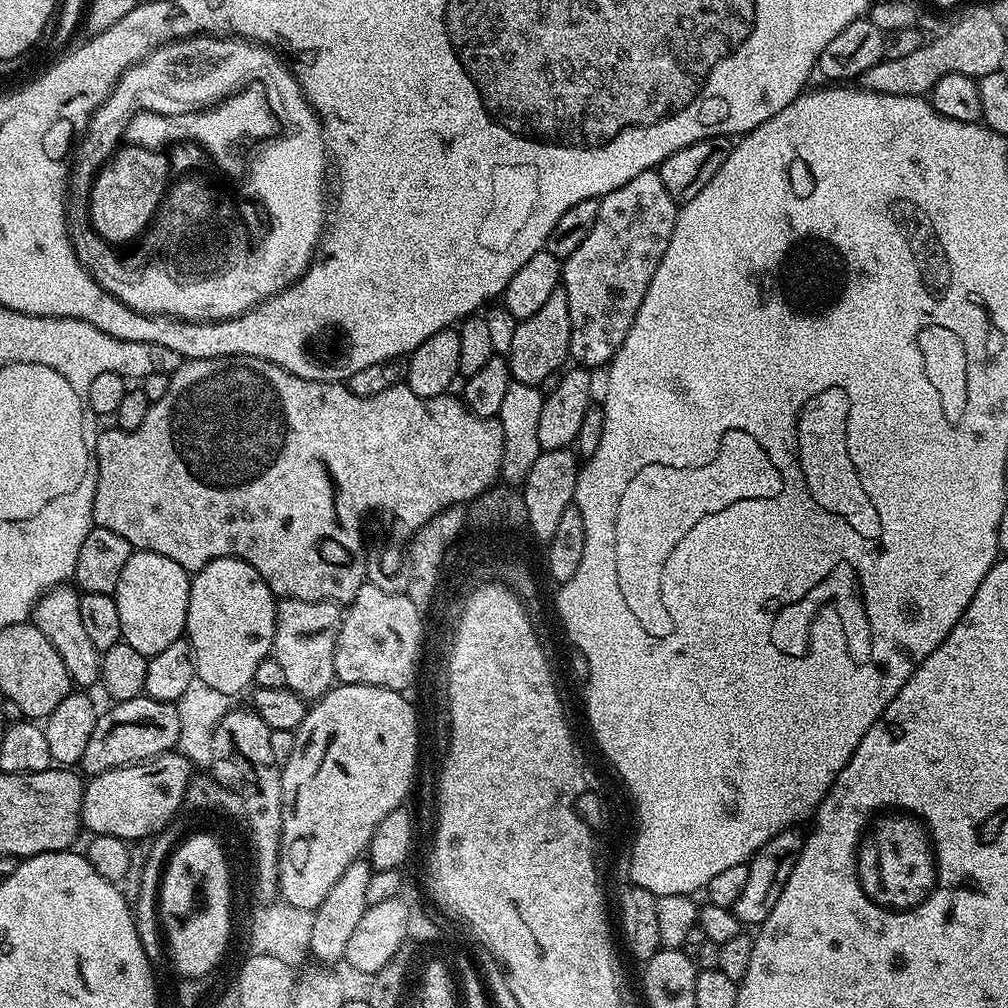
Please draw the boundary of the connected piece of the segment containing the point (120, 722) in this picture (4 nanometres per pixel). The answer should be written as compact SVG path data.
M141 694L129 700L117 700L111 705L109 712L101 711L94 722L94 730L90 733L90 742L86 742L86 750L79 762L81 769L88 771L89 777L102 774L111 768L121 768L127 764L141 764L144 760L153 760L163 752L171 752L179 742L179 710L175 703L167 704L161 700Z

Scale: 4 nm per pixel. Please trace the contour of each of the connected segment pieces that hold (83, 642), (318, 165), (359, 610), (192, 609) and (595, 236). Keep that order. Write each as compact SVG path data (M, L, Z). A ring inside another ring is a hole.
M57 584L49 592L45 592L43 598L36 603L36 609L33 610L30 620L38 630L42 630L42 634L46 634L46 638L50 638L50 646L58 650L58 658L62 658L73 685L80 690L92 690L88 688L94 687L95 684L97 687L101 683L102 654L94 648L89 635L86 634L79 609L80 597L81 593L75 587Z
M197 34L191 38L177 40L164 47L156 49L149 56L144 57L139 64L129 68L124 77L118 81L116 88L109 94L108 99L101 104L100 109L92 116L86 129L84 141L79 144L74 152L74 159L70 164L68 182L66 185L66 219L70 229L73 244L79 246L90 228L89 196L93 180L110 160L110 157L121 147L120 128L124 128L124 120L129 114L136 112L136 108L165 108L167 112L179 112L181 109L198 108L200 104L209 104L220 100L221 96L229 96L230 91L243 85L259 86L265 84L273 88L284 99L284 132L276 144L269 145L269 149L258 149L251 159L255 163L255 178L257 191L264 196L273 214L275 215L275 229L264 244L264 256L261 260L254 260L254 268L228 268L218 272L218 266L200 264L194 258L188 258L188 252L164 252L162 256L152 258L152 266L148 270L90 270L88 273L102 285L112 296L117 296L126 306L135 312L146 312L158 316L174 316L177 319L195 320L197 322L211 322L214 320L235 319L241 311L249 311L261 303L260 284L272 288L273 293L278 293L289 284L299 280L308 270L310 252L308 244L303 238L307 232L323 233L325 223L321 220L307 220L304 216L320 216L324 212L324 160L326 164L326 149L320 121L316 113L307 104L300 91L299 84L292 77L291 71L279 59L275 60L269 49L255 43L245 42L240 38L221 38L216 34ZM226 278L236 278L236 290L212 290L218 282Z
M366 582L347 605L340 622L338 642L334 646L336 680L342 684L382 686L403 693L412 675L415 672L417 675L424 637L421 609L410 602L407 594L400 590L387 592L375 582Z
M231 556L210 562L200 572L191 577L190 602L186 614L186 639L192 645L192 661L196 664L196 680L206 683L213 690L231 698L236 698L244 687L252 684L254 670L258 662L272 655L274 630L276 629L277 597L272 595L270 586L244 560Z
M656 170L630 178L626 186L618 186L618 190L599 197L599 201L598 218L594 218L590 234L586 234L582 246L578 246L578 250L574 250L574 254L566 257L562 264L562 286L566 290L566 302L570 302L568 355L579 367L589 370L603 369L611 364L622 342L626 342L638 306L642 306L642 298L646 298L650 278L654 278L654 270L658 270L658 262L662 262L666 246L670 246L670 234L674 234L678 211L677 201L666 194L666 186L662 186L662 178Z

